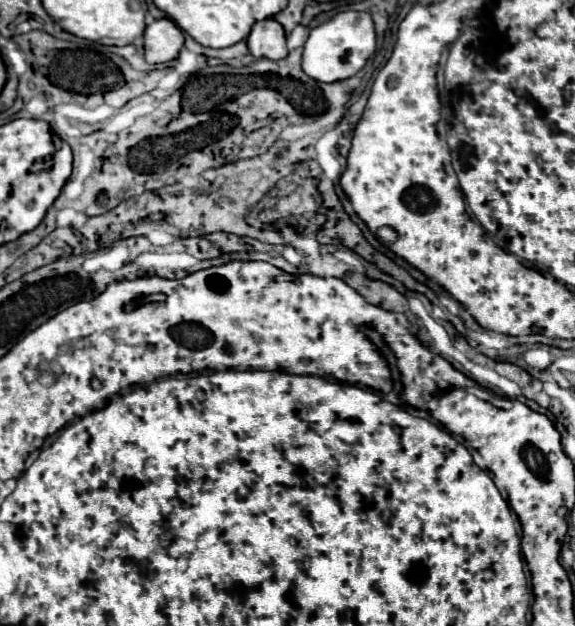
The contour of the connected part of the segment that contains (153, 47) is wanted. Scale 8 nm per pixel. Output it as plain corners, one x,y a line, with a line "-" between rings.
157,19
145,29
147,63
173,61
183,47
183,31
171,19

